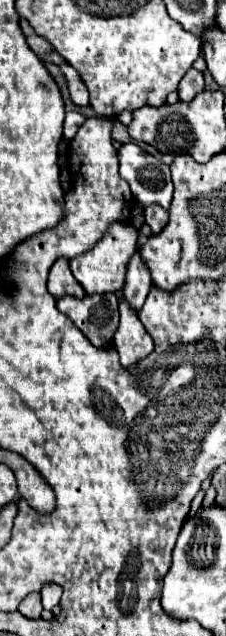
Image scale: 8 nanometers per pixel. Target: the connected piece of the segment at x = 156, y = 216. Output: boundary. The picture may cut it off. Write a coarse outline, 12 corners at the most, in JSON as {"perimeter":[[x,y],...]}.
{"perimeter":[[146,207],[144,217],[152,235],[158,235],[168,223],[162,207]]}

